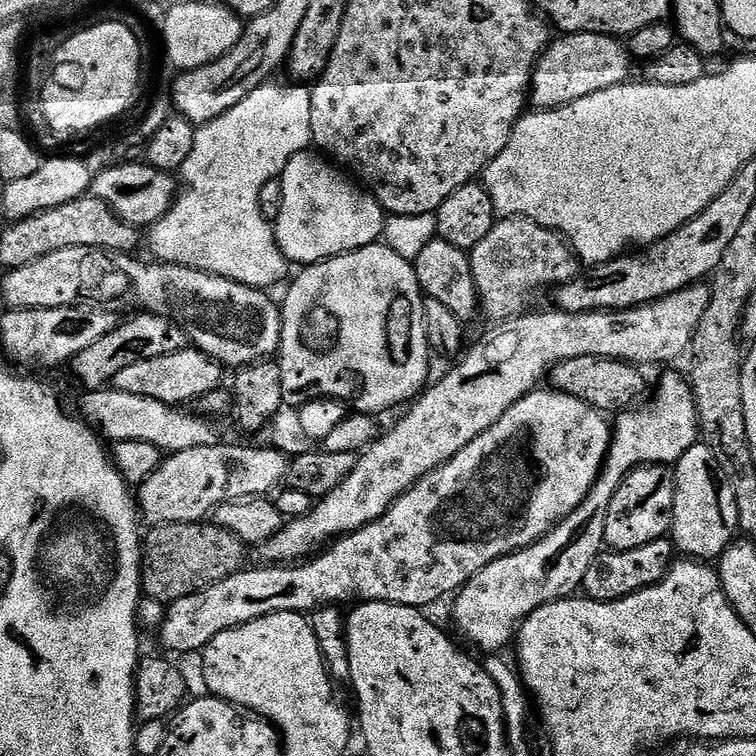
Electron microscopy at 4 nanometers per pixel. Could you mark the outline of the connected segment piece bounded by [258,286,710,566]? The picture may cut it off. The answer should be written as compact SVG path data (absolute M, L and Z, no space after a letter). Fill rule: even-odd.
M693 286L682 292L675 292L672 296L664 296L652 304L643 304L641 308L627 308L625 312L570 314L559 310L529 311L503 321L497 327L500 328L497 332L490 333L481 344L474 345L472 349L468 348L456 365L461 364L449 376L442 377L436 385L433 383L386 436L381 435L373 440L359 453L354 470L350 470L348 477L337 488L330 490L330 494L323 497L305 516L289 519L284 527L259 545L258 552L264 559L261 561L268 566L303 562L319 553L329 542L349 532L357 532L362 526L382 518L382 514L390 510L392 503L403 492L410 491L427 472L433 472L435 468L454 458L458 450L474 442L474 438L490 430L490 426L494 426L494 422L498 422L498 418L502 418L502 414L506 414L506 410L514 406L514 402L533 391L537 387L536 382L542 380L545 373L558 362L583 356L600 356L604 360L623 360L645 366L644 364L664 364L683 352L685 355L692 347L692 339L702 322L702 314L708 309L709 299L710 292L707 287Z

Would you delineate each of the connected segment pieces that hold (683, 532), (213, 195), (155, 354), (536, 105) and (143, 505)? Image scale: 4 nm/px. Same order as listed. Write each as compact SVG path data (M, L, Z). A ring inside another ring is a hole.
M702 442L693 444L691 450L676 461L674 471L676 493L670 539L675 551L681 557L697 562L715 561L723 556L729 544L733 543L740 526L734 489L731 488L730 482L726 482L726 474L722 474L718 458L714 458L714 454Z
M296 82L272 83L259 84L250 95L242 98L242 102L238 102L238 106L226 110L226 114L214 118L209 124L197 127L194 150L190 150L190 158L186 158L178 173L183 184L182 191L171 210L158 223L151 225L147 233L149 236L146 236L146 248L148 244L157 261L211 272L213 277L261 290L272 290L275 284L283 285L289 279L290 261L276 245L273 225L258 206L258 194L262 194L262 186L266 186L266 182L279 177L294 154L305 151L312 144L312 94L307 87Z
M144 310L141 316L128 320L125 324L117 323L98 342L86 346L77 356L70 361L72 376L81 384L84 390L103 389L111 385L112 379L126 366L134 366L134 362L146 362L150 358L162 358L166 354L183 352L189 347L190 341L187 334L179 324L167 316L158 316L155 311Z
M574 32L556 39L544 49L532 69L530 104L533 109L564 108L602 90L629 83L631 76L628 75L632 72L634 61L627 47L617 37Z
M209 442L173 452L161 459L158 470L139 484L139 515L148 526L195 524L203 521L207 512L208 515L215 513L216 509L232 500L264 498L275 493L285 483L289 463L289 457L273 446L258 449Z

